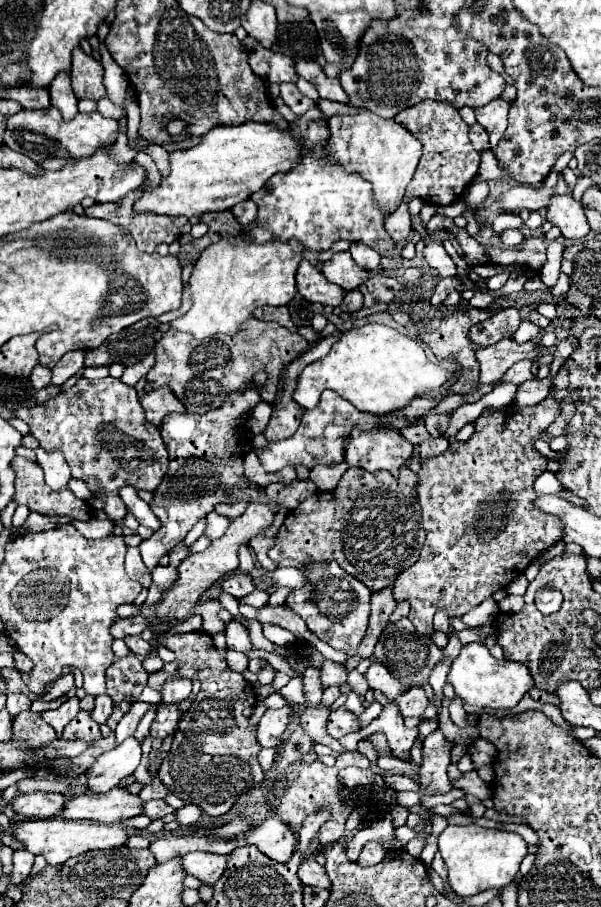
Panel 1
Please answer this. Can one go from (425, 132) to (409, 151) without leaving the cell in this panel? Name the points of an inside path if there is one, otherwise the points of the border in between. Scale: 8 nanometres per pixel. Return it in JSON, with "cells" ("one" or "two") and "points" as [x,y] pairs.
{"cells":"two","points":[[385,217],[391,216],[400,207],[406,188],[414,177],[422,155],[421,142],[414,138],[409,130],[403,129],[403,126],[394,119]]}

